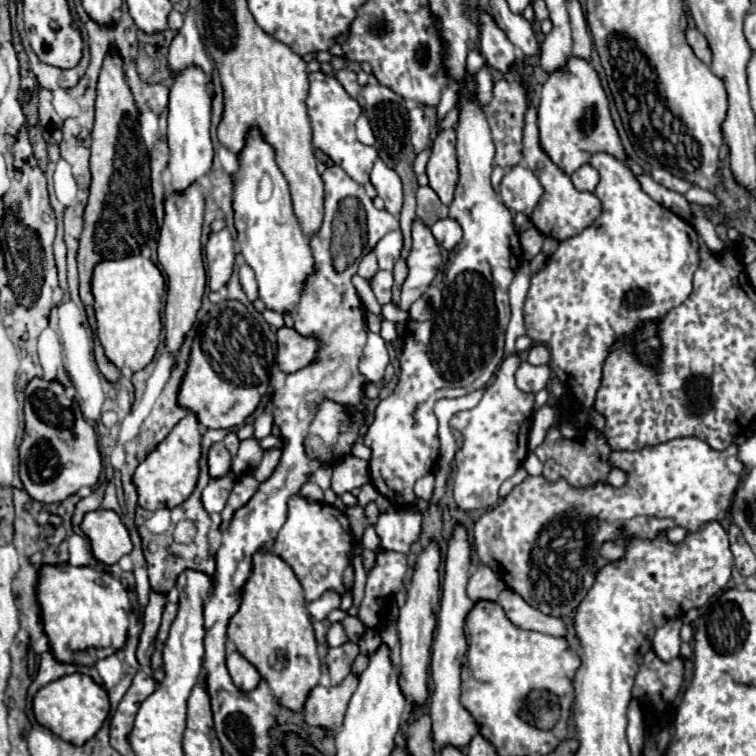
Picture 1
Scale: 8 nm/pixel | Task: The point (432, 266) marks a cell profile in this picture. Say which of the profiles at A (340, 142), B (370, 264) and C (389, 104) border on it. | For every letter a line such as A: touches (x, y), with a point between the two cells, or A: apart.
A: apart
B: apart
C: touches (405, 261)

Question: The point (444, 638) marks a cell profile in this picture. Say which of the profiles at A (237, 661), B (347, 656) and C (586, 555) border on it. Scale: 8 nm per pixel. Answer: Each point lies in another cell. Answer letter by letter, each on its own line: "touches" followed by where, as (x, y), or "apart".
A: apart
B: apart
C: touches (472, 544)

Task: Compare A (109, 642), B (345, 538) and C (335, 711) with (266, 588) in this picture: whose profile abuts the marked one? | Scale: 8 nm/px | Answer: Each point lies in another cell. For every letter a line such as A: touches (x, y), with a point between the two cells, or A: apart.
A: apart
B: touches (293, 571)
C: touches (308, 694)

